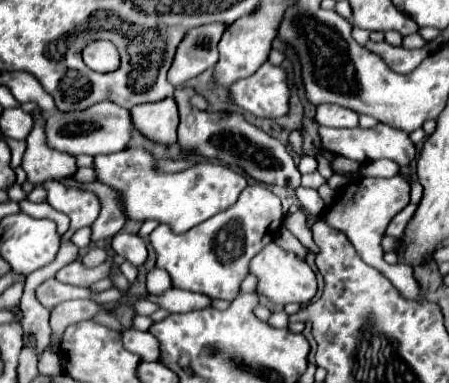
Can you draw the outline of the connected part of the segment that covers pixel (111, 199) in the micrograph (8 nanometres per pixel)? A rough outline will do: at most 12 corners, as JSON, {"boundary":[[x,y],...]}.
{"boundary":[[102,183],[80,185],[102,203],[92,241],[114,237],[126,221],[120,193]]}

